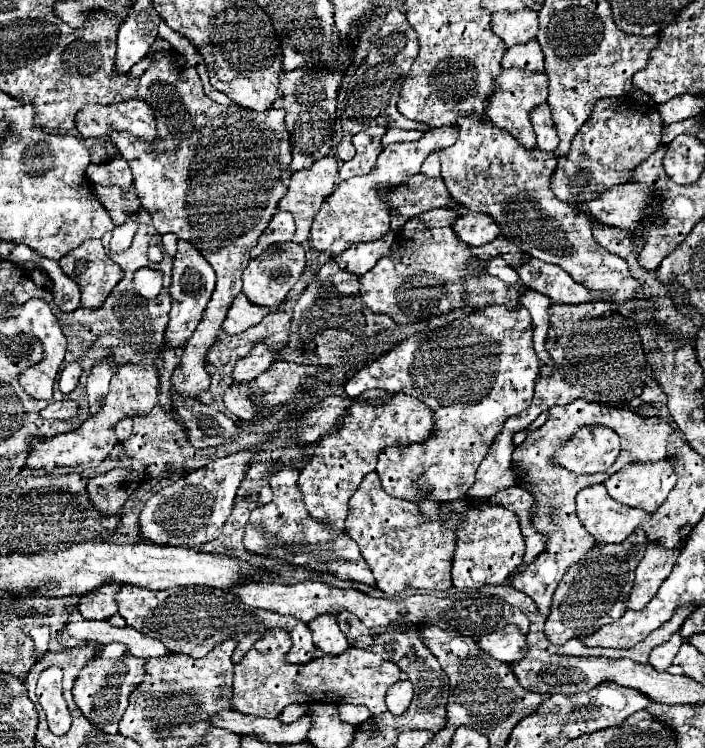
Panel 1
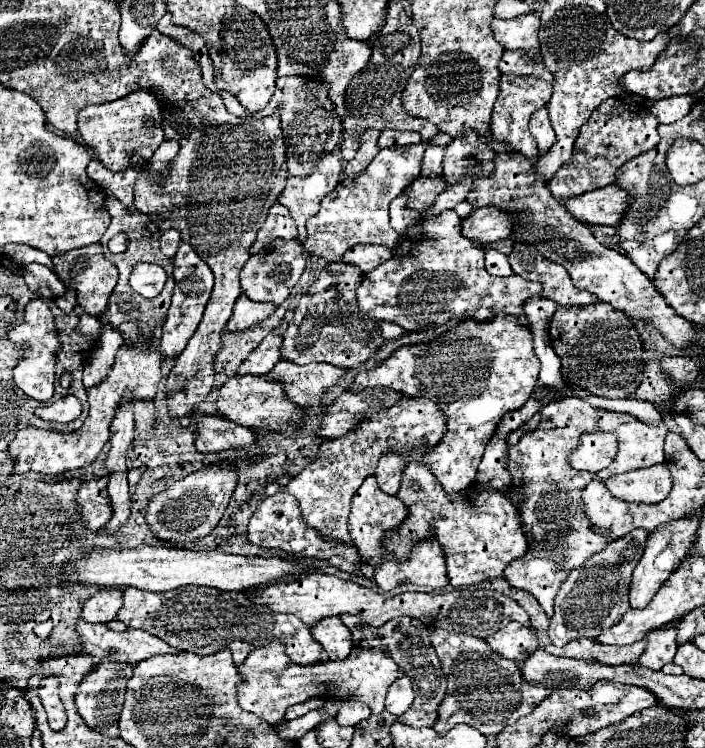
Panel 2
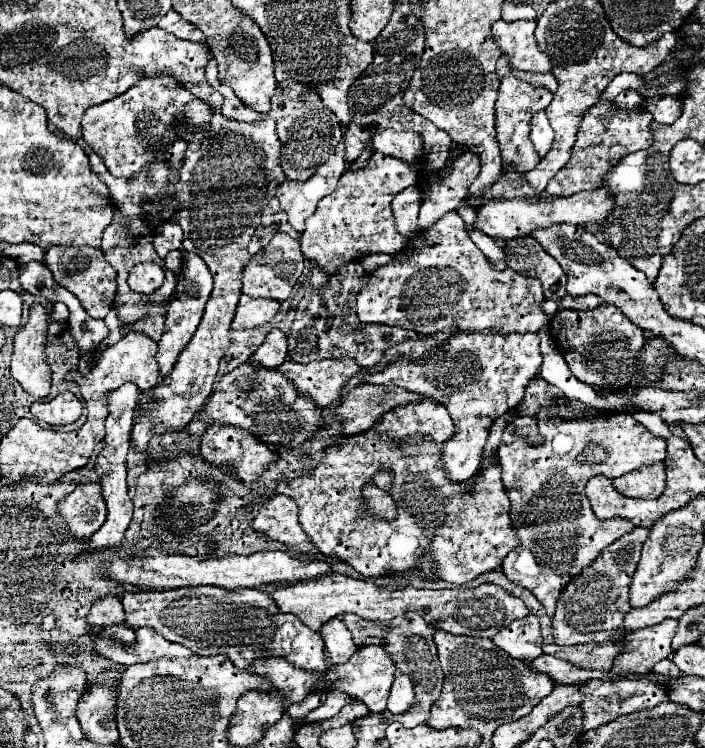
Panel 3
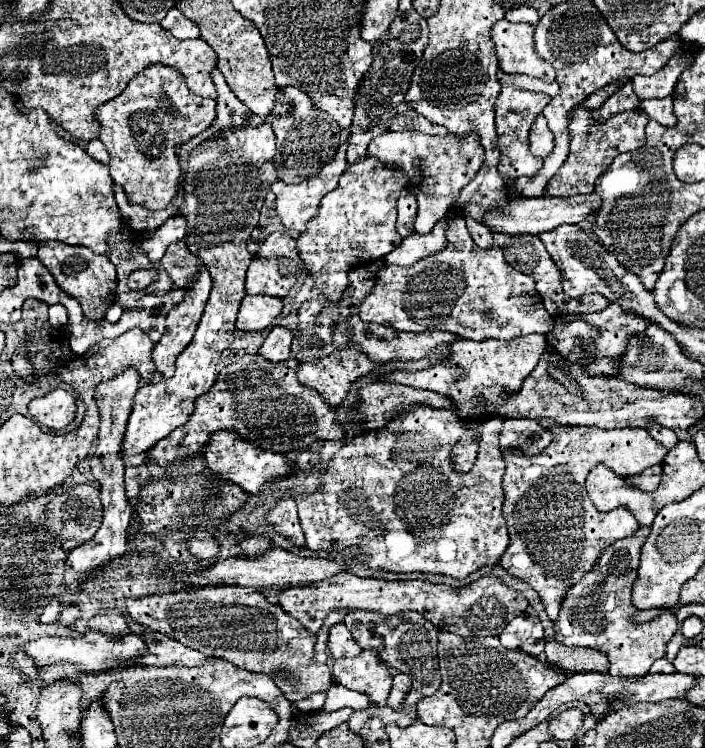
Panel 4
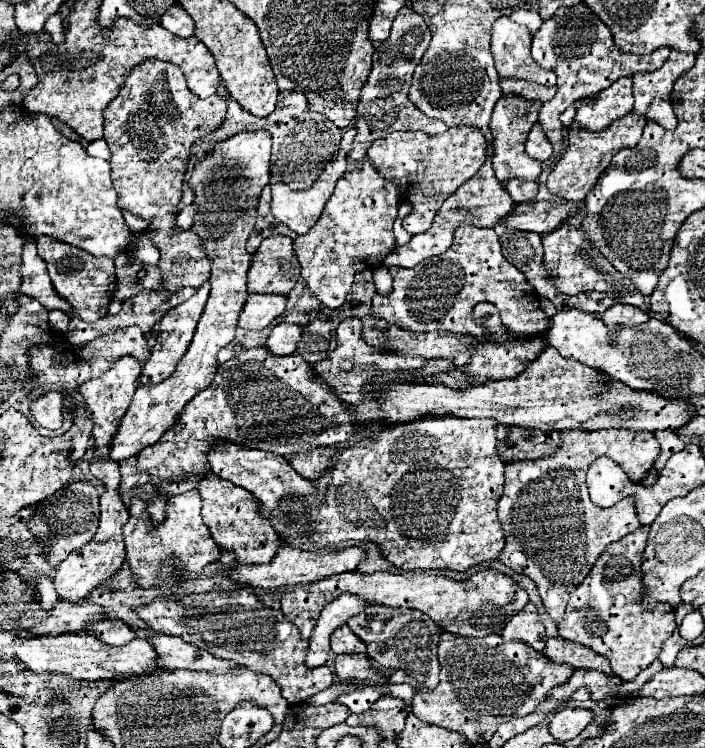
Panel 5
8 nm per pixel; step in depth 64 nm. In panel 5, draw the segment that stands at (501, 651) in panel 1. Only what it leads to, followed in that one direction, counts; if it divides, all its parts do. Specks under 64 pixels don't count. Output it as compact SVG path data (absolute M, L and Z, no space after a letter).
M526 604L524 610L520 610L500 632L502 638L508 640L520 640L530 644L534 650L542 652L546 646L546 632L544 632L544 624L540 622L538 610L534 604Z

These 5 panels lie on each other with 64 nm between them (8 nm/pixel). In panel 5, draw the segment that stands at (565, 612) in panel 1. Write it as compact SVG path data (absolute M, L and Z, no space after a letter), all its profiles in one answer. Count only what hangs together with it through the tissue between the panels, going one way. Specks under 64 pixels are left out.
M642 526L634 534L628 534L618 542L612 542L596 560L582 584L570 592L564 620L558 624L560 638L578 642L606 656L612 664L612 672L624 682L634 680L644 668L648 668L658 658L662 644L676 630L674 608L670 604L658 604L654 610L644 610L640 606L640 568L646 538L648 526Z

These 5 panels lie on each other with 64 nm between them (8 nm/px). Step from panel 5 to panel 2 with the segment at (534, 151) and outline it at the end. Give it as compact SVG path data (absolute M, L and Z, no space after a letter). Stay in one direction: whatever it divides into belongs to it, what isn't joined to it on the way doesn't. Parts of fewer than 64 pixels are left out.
M546 106L540 108L540 110L536 110L536 112L532 114L532 118L530 118L530 132L532 132L532 136L534 136L536 142L538 142L540 154L548 152L548 150L552 148L552 144L556 142L556 134L554 134L554 128L552 128L552 124L550 124L550 120L548 120L548 110L546 110Z

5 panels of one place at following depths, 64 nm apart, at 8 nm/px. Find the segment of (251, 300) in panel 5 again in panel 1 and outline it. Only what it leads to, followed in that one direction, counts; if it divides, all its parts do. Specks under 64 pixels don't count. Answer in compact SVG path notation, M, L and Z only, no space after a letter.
M238 294L226 314L226 322L222 322L222 330L230 336L240 334L252 326L256 326L270 310L266 306L254 306L244 294Z

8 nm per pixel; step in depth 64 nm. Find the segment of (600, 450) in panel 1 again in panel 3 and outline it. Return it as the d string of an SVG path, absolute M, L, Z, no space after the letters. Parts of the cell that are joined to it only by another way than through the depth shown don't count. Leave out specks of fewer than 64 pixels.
M590 444L582 454L580 454L580 460L584 464L602 464L606 462L606 450L598 444Z

